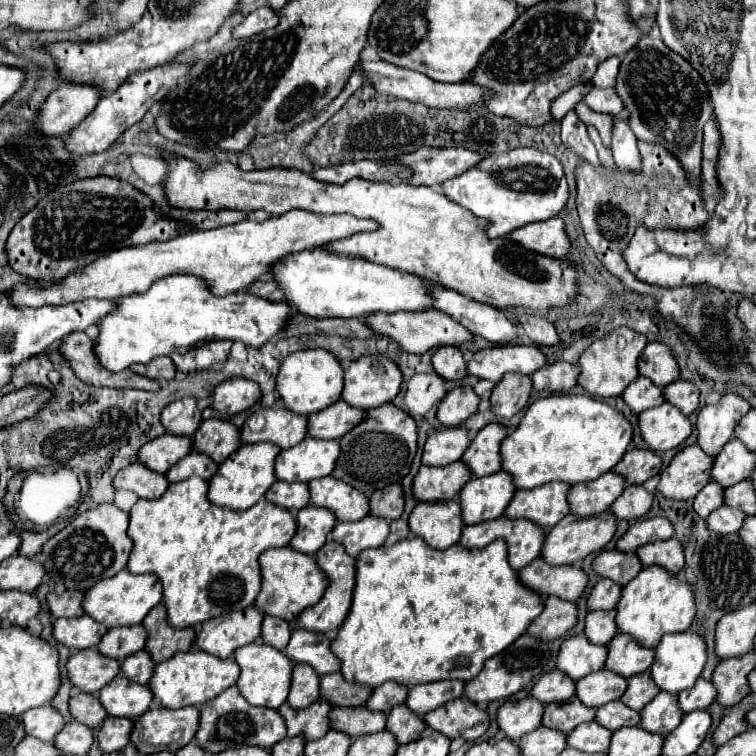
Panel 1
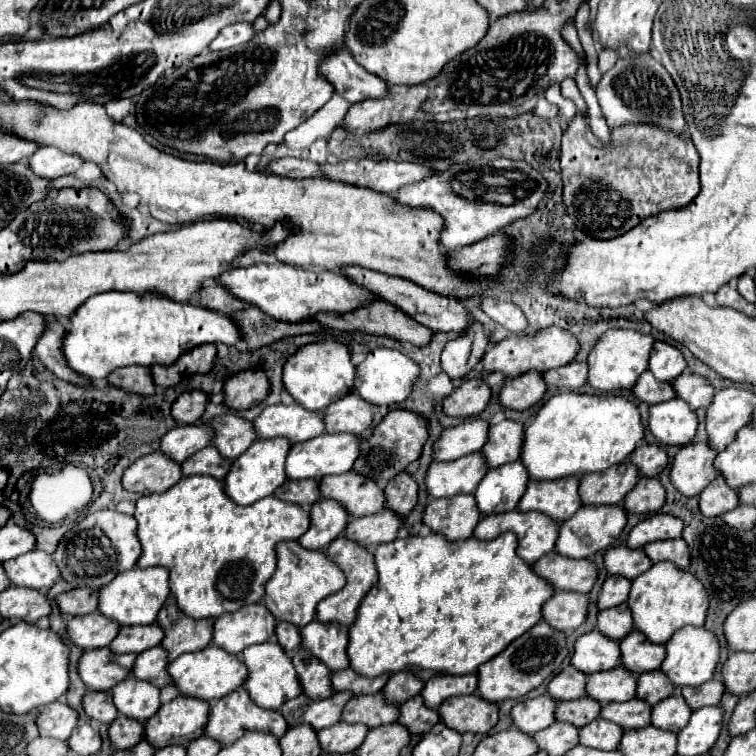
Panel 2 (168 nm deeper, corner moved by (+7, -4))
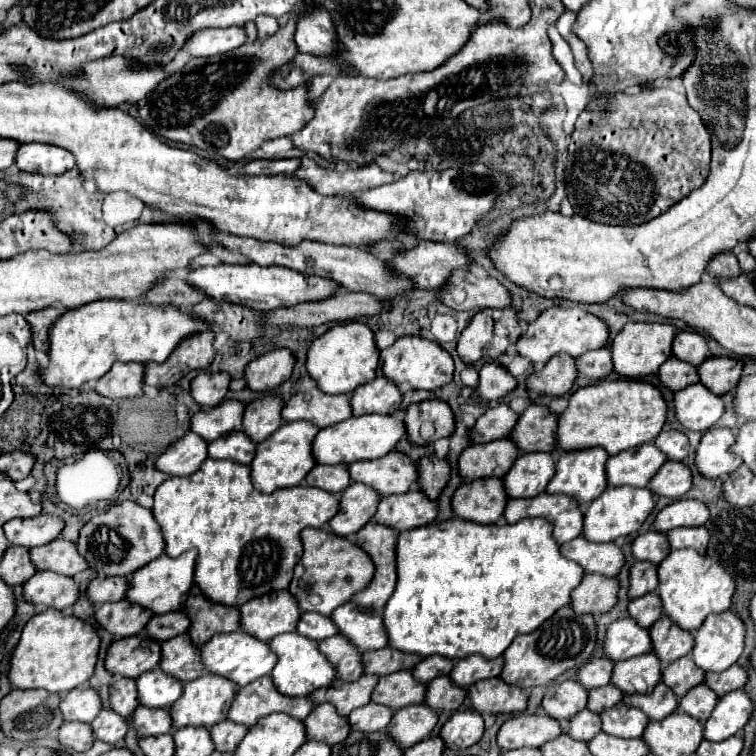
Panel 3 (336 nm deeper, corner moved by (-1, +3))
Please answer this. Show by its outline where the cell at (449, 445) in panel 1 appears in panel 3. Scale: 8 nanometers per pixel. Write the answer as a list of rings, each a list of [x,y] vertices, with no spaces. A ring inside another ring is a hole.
[[[498,403],[476,419],[474,427],[468,431],[468,437],[472,443],[488,443],[504,439],[512,431],[516,419],[518,413],[514,413],[506,403]]]

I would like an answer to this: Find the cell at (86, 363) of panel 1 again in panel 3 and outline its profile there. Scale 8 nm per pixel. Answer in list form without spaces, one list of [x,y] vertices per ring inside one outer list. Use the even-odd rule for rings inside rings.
[[[50,307],[50,309],[42,309],[42,311],[34,311],[26,315],[26,321],[30,323],[32,329],[32,345],[36,347],[36,351],[44,351],[50,347],[48,343],[48,331],[50,325],[54,325],[54,321],[62,315],[62,309]]]

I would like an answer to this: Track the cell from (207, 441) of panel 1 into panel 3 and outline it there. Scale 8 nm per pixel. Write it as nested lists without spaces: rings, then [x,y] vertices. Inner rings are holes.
[[[264,395],[264,397],[254,399],[244,409],[242,431],[254,443],[262,443],[266,437],[270,437],[270,433],[274,433],[284,423],[280,417],[282,405],[284,401],[280,395]]]

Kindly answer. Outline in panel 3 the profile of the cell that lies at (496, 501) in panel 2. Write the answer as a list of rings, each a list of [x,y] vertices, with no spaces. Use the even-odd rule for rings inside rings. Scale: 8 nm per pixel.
[[[522,453],[502,477],[504,491],[510,499],[536,497],[544,491],[554,475],[554,457],[550,453]]]

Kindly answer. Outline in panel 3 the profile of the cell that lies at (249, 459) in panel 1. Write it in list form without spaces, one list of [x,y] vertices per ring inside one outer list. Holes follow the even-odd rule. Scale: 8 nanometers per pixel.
[[[294,421],[284,423],[278,431],[274,431],[266,441],[258,443],[254,463],[250,463],[252,469],[252,483],[262,493],[272,493],[282,487],[294,487],[298,485],[306,473],[316,465],[312,457],[312,439],[316,437],[320,429],[306,423],[306,421]]]

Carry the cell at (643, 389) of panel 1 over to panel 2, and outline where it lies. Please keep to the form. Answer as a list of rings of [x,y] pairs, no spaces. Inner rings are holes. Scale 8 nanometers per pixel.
[[[646,370],[638,384],[632,388],[636,398],[640,398],[642,402],[646,404],[660,404],[660,402],[666,402],[666,400],[672,400],[676,398],[676,390],[670,382],[662,382],[662,380],[656,380],[654,374],[650,370]]]

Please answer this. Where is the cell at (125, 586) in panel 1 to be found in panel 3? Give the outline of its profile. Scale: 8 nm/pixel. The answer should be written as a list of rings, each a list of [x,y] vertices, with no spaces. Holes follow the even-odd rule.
[[[186,551],[180,557],[160,555],[158,559],[150,561],[148,565],[140,567],[138,571],[134,571],[130,575],[130,585],[128,585],[124,599],[130,603],[136,603],[136,605],[142,605],[144,609],[150,609],[152,613],[178,611],[184,605],[184,599],[192,585],[194,561],[196,561],[196,551]]]

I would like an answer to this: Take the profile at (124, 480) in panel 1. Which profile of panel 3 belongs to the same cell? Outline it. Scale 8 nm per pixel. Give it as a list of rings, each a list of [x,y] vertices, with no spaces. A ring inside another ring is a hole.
[[[188,431],[182,439],[174,441],[170,449],[166,449],[160,457],[154,461],[154,469],[168,473],[168,475],[178,475],[178,477],[188,477],[206,459],[206,441]]]

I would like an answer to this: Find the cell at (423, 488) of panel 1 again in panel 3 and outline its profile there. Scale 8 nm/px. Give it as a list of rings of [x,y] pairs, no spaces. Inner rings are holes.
[[[510,439],[470,445],[458,457],[458,473],[468,481],[482,477],[504,477],[518,453],[518,447]]]

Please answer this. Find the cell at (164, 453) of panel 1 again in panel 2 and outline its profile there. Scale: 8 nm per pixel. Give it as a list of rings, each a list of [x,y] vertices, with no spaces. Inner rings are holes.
[[[190,424],[190,426],[176,426],[166,436],[162,436],[160,450],[168,454],[172,460],[184,462],[194,452],[210,446],[214,440],[214,432],[208,424]]]

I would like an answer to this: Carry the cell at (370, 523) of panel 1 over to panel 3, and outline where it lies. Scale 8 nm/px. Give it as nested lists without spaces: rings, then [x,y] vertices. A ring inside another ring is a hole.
[[[410,489],[402,495],[382,497],[372,521],[392,527],[394,531],[404,531],[434,521],[436,513],[436,501],[430,501],[420,489]]]

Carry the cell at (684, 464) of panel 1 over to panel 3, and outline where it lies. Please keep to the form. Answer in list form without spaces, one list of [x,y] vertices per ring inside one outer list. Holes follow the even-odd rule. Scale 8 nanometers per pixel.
[[[708,429],[696,449],[694,465],[698,473],[710,479],[726,479],[726,475],[740,467],[742,459],[730,451],[734,441],[730,429]]]

